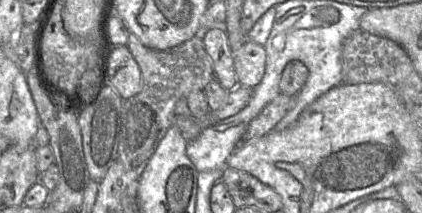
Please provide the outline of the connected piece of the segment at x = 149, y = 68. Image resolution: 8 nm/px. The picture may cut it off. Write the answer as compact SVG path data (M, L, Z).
M129 32L127 47L140 68L142 90L131 98L121 100L121 133L115 161L120 161L127 170L132 170L140 176L167 130L174 125L176 102L180 98L187 98L194 91L203 91L214 78L214 72L201 35L196 35L190 40L161 51L144 46L133 33Z

